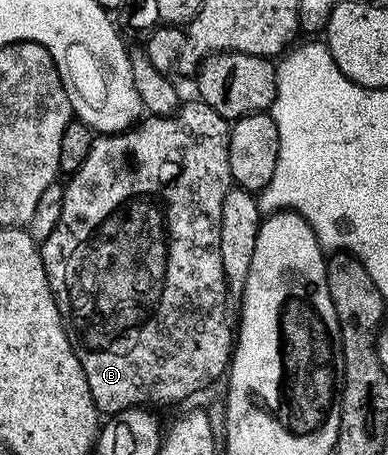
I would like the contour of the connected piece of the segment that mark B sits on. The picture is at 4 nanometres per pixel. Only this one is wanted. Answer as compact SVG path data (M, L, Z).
M183 102L173 115L150 115L128 131L117 135L99 134L84 165L69 176L63 193L63 208L56 227L47 240L40 244L48 285L54 294L62 324L68 341L88 377L88 393L103 416L113 417L122 411L141 408L148 403L178 403L189 395L205 392L211 383L221 380L227 374L232 354L232 327L226 324L226 278L224 261L220 261L220 205L230 191L230 123L216 109L206 103Z

